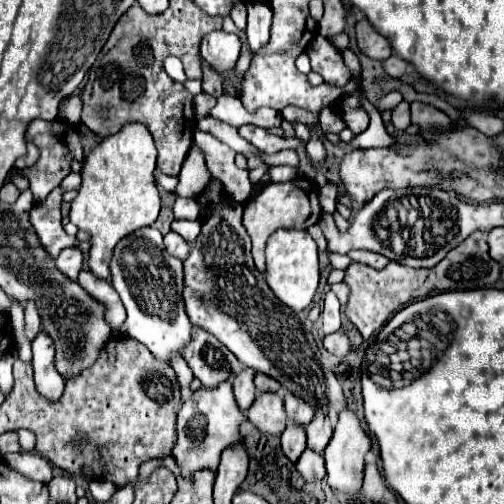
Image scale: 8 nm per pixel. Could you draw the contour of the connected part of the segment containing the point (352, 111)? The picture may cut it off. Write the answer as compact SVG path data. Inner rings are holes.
M345 103L339 105L339 111L347 123L347 127L353 131L353 133L361 133L365 131L369 125L369 114L363 107L351 108L347 107Z

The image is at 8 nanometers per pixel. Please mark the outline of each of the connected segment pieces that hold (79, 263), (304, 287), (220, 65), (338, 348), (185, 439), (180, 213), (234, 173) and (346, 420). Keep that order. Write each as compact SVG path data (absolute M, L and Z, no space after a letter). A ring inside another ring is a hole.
M67 247L59 253L57 259L57 267L71 279L77 279L81 267L83 267L83 253L79 251L79 247Z
M279 229L267 241L267 269L265 281L271 291L295 313L307 309L313 301L313 295L319 285L319 261L317 261L317 243L307 231L297 229Z
M213 31L201 41L201 57L217 71L225 73L235 67L239 59L241 41L237 35L225 31Z
M339 329L337 333L327 335L327 337L323 339L323 347L325 347L329 353L337 355L337 357L345 357L345 355L349 353L349 349L351 349L349 339L347 339L347 335L345 335L343 329Z
M225 381L225 385L219 385L217 389L201 387L199 391L195 391L193 397L185 401L181 411L177 413L177 441L171 455L181 469L181 475L191 481L193 475L201 469L209 469L215 473L221 461L221 453L241 443L243 421L247 421L247 417L237 409L231 383Z
M177 199L175 201L175 219L197 219L199 205L195 199Z
M195 131L193 139L195 139L195 145L203 149L211 175L217 177L225 185L225 191L229 193L229 197L233 197L233 201L245 203L253 187L247 177L249 171L235 167L233 163L235 151L227 147L225 143L221 143L219 139L215 139L213 135L203 133L203 131Z
M345 409L339 415L339 423L335 427L335 433L323 453L325 465L327 465L327 477L331 477L331 489L343 495L357 495L363 485L363 467L365 467L365 455L371 449L369 437L359 425L357 415L351 409Z

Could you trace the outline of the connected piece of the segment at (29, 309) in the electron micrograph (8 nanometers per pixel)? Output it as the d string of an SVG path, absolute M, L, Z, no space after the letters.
M33 303L25 305L25 333L29 339L35 339L35 335L41 331L41 321L37 317L37 309Z

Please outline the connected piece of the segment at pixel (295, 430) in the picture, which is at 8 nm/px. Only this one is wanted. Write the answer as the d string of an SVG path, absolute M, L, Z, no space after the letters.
M289 425L281 435L281 449L291 463L297 463L297 459L305 451L305 429L301 429L299 425Z

